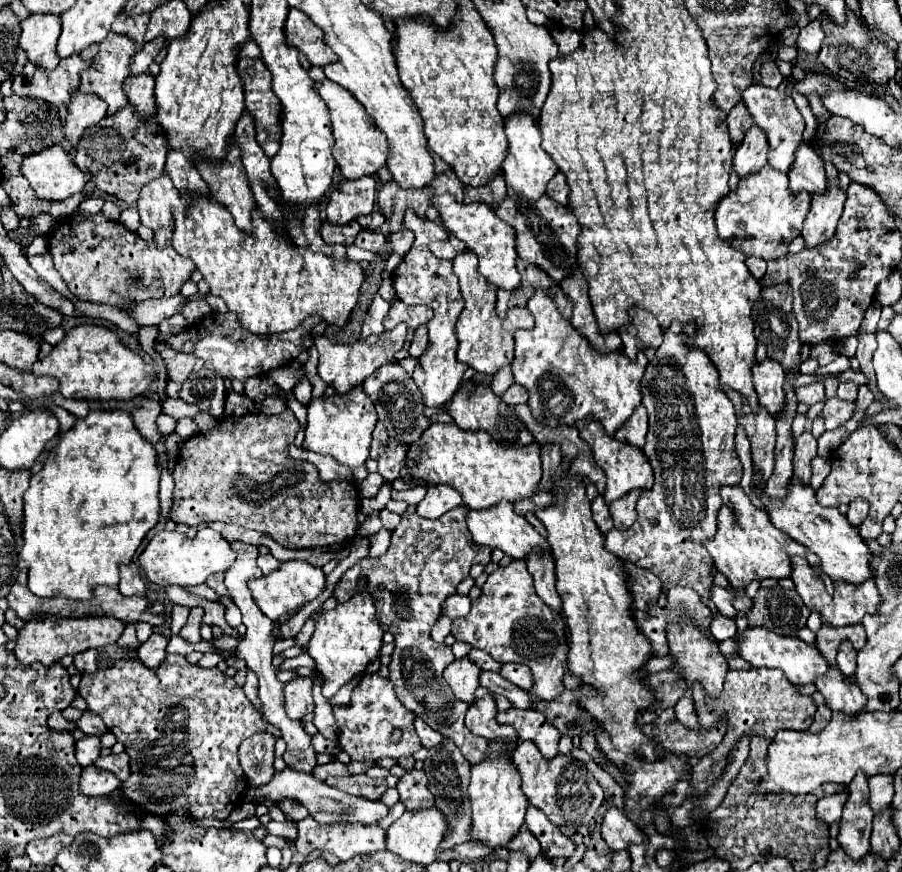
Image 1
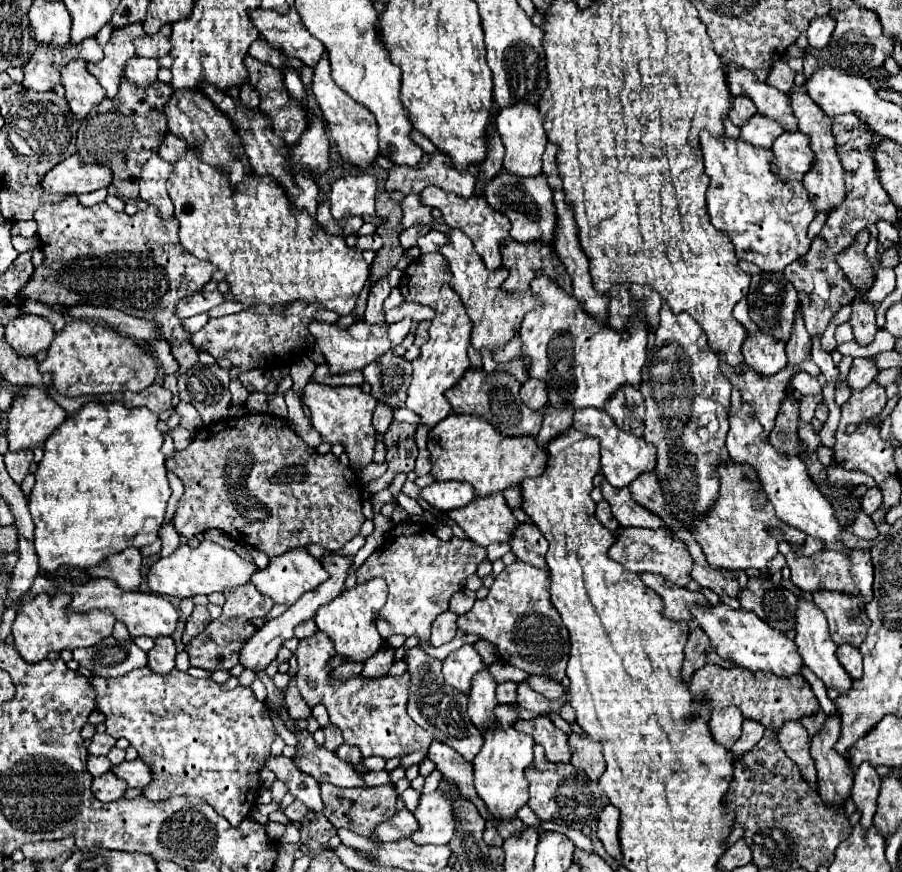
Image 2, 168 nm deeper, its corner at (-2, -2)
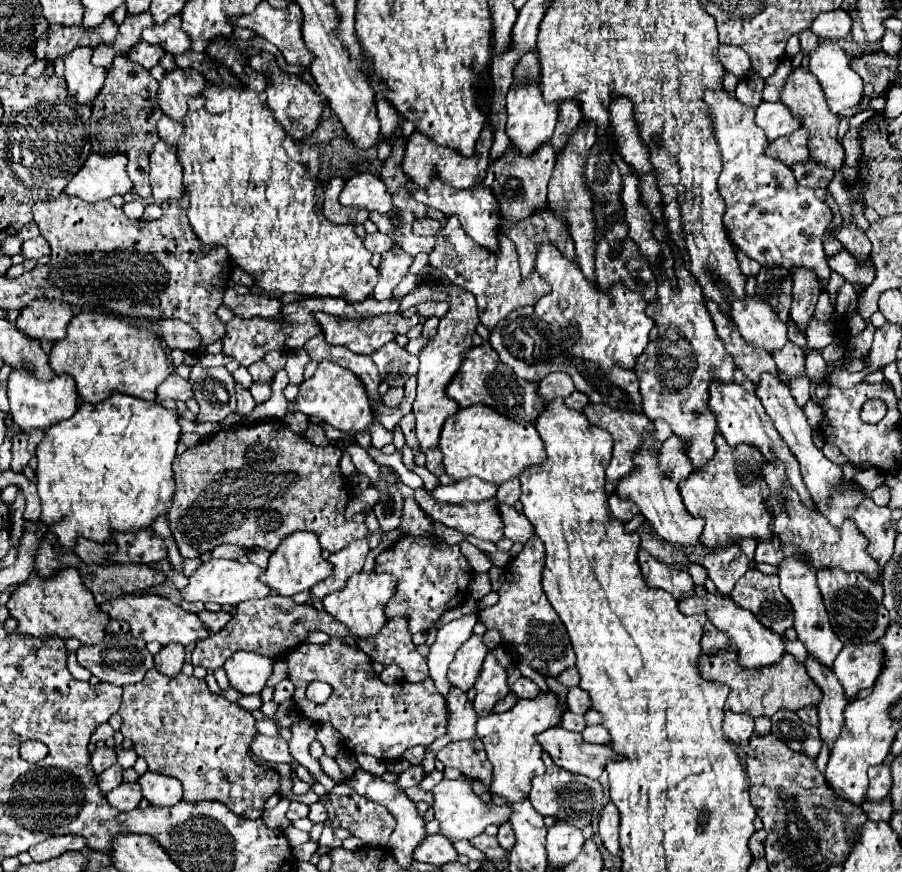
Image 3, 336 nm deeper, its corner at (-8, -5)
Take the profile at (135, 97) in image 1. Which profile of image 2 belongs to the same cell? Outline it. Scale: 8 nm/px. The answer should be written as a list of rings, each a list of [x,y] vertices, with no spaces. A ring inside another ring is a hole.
[[[134,55],[128,63],[126,63],[126,69],[124,69],[124,75],[140,85],[140,87],[148,87],[152,81],[156,81],[156,73],[158,73],[158,61],[156,59],[144,59],[144,57],[138,57]]]

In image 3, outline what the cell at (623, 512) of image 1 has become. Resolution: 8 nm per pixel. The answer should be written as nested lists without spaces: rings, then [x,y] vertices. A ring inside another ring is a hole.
[[[670,436],[664,444],[662,444],[662,450],[660,450],[660,458],[658,458],[658,466],[660,470],[670,476],[676,484],[684,482],[690,472],[692,472],[692,466],[690,466],[690,460],[682,454],[682,446],[678,446],[678,438]]]

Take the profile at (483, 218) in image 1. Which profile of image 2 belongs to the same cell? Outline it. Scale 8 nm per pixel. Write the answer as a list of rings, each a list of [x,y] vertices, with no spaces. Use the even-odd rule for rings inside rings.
[[[428,185],[422,193],[420,193],[420,203],[422,205],[428,205],[428,207],[436,207],[442,211],[442,217],[446,221],[448,227],[456,227],[460,231],[464,231],[474,247],[476,247],[476,253],[482,257],[482,261],[486,263],[488,271],[494,271],[496,267],[502,265],[502,255],[500,255],[500,245],[502,245],[502,239],[508,237],[510,233],[510,221],[504,213],[500,211],[494,211],[488,201],[482,197],[482,195],[472,195],[468,199],[456,195],[456,193],[448,193],[448,191],[442,191],[440,187],[436,185]]]

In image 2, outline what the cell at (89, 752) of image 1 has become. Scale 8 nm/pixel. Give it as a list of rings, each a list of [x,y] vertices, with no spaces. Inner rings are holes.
[[[88,757],[88,771],[94,777],[100,777],[104,773],[108,773],[112,769],[112,763],[108,761],[108,757]]]

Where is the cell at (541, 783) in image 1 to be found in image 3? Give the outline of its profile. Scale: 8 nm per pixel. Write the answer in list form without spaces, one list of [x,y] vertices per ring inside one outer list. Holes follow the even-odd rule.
[[[544,752],[542,760],[546,764],[546,772],[538,778],[532,778],[532,790],[528,800],[532,802],[534,810],[540,812],[542,816],[552,816],[556,820],[564,820],[576,828],[586,828],[586,826],[596,826],[600,820],[600,814],[604,810],[604,790],[598,780],[570,774],[556,766],[552,758]]]

